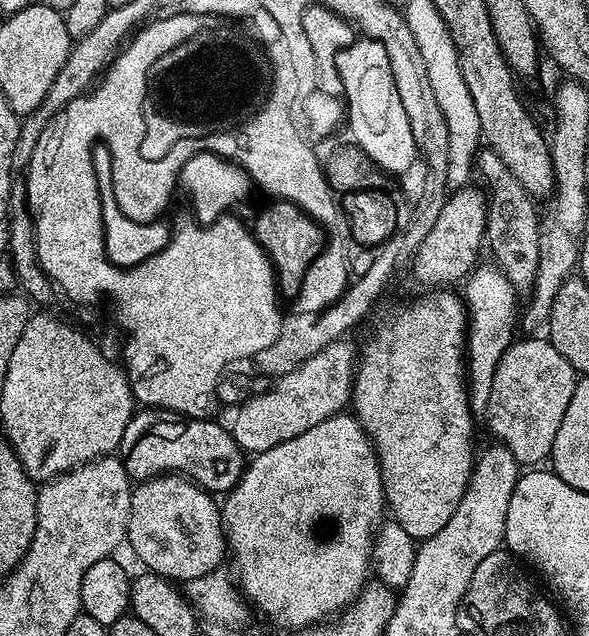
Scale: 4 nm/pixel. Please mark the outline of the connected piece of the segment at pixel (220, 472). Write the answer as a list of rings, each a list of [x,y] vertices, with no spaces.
[[[140,408],[133,413],[120,441],[118,457],[126,468],[129,479],[137,483],[161,476],[183,476],[213,496],[224,496],[229,490],[233,490],[244,475],[246,465],[245,451],[234,441],[231,429],[227,425],[219,426],[212,418],[185,418],[172,410],[159,408]]]

